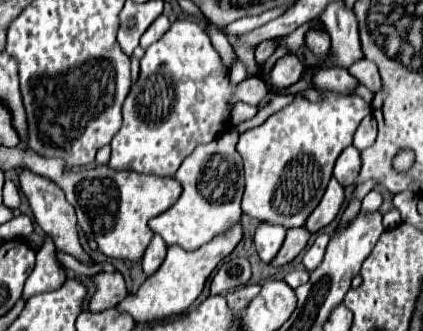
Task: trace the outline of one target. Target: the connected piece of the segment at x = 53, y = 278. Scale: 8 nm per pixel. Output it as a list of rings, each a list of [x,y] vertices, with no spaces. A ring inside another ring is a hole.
[[[46,235],[45,244],[37,250],[37,264],[31,276],[25,282],[23,298],[31,298],[35,294],[45,294],[57,290],[65,282],[65,272],[55,260],[55,246],[50,235]]]

